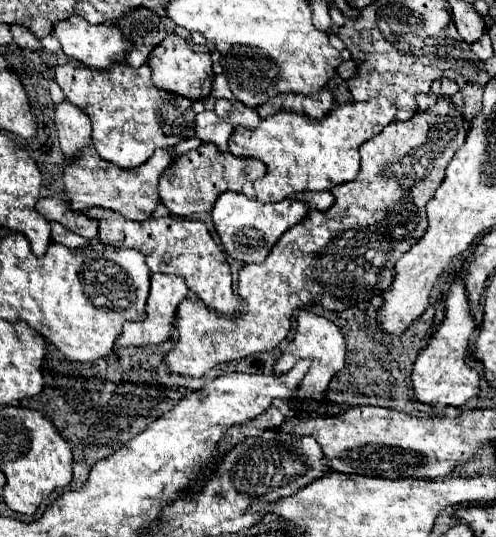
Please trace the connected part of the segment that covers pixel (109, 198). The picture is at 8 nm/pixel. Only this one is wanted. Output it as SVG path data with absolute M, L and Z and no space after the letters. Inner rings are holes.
M92 144L84 146L82 156L76 154L72 160L64 160L64 192L68 198L68 204L72 210L84 212L92 206L110 208L118 214L122 214L128 220L146 220L152 216L156 204L158 204L158 178L170 166L174 156L166 150L156 150L148 162L134 170L124 170L120 166L114 166L112 162L106 162L96 154L96 148Z

